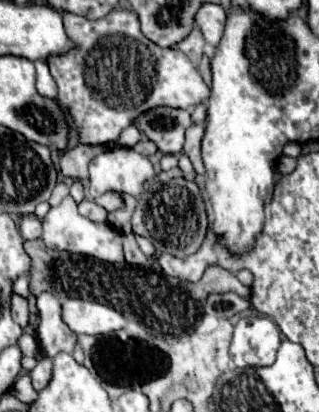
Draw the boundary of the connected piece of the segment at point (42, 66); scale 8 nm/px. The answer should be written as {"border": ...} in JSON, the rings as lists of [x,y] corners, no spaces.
{"border":[[[36,61],[34,65],[36,65],[36,73],[38,73],[36,87],[38,87],[40,95],[46,95],[46,97],[50,97],[50,99],[56,99],[58,87],[56,87],[54,77],[52,77],[50,71],[48,71],[48,63],[44,63],[44,61]]]}

